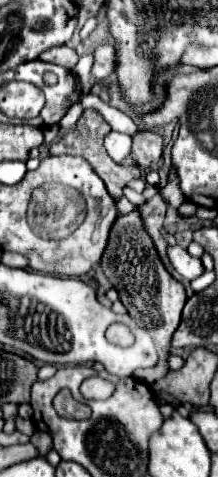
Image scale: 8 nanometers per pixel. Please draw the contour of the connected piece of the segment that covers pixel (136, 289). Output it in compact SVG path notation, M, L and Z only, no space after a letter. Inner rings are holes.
M137 208L127 216L115 218L103 258L101 258L101 268L107 276L107 280L111 282L111 286L119 292L119 300L127 308L127 314L137 322L137 326L143 326L151 332L151 338L153 338L157 354L159 354L159 362L153 368L137 370L133 374L137 380L151 384L169 372L167 356L169 356L171 336L179 326L181 310L187 300L185 286L181 282L177 282L163 266L161 258L157 254L157 248L155 248L151 236L147 234Z

